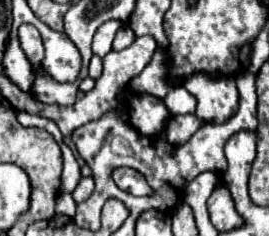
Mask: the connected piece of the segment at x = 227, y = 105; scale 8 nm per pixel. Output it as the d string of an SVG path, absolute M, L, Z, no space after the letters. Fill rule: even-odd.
M191 75L183 87L197 99L195 115L205 123L227 123L239 109L235 79L207 79L207 75Z

